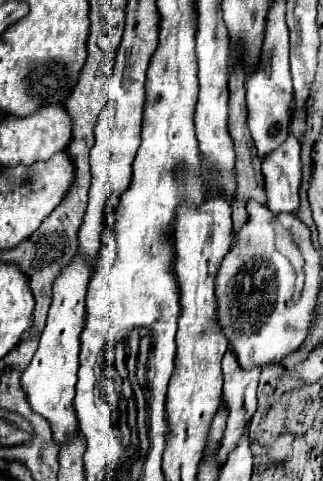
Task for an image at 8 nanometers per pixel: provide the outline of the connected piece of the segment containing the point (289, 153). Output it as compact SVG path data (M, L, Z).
M288 136L288 140L262 162L262 174L268 208L276 216L298 214L302 160L300 142L294 136Z

